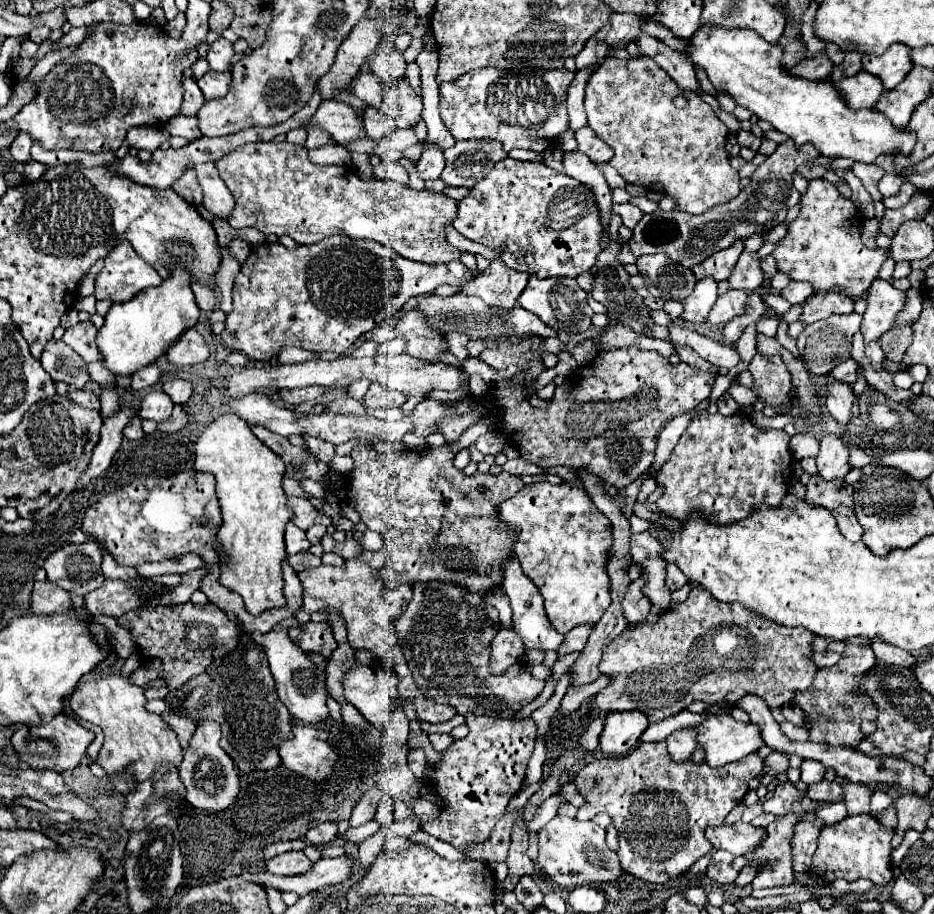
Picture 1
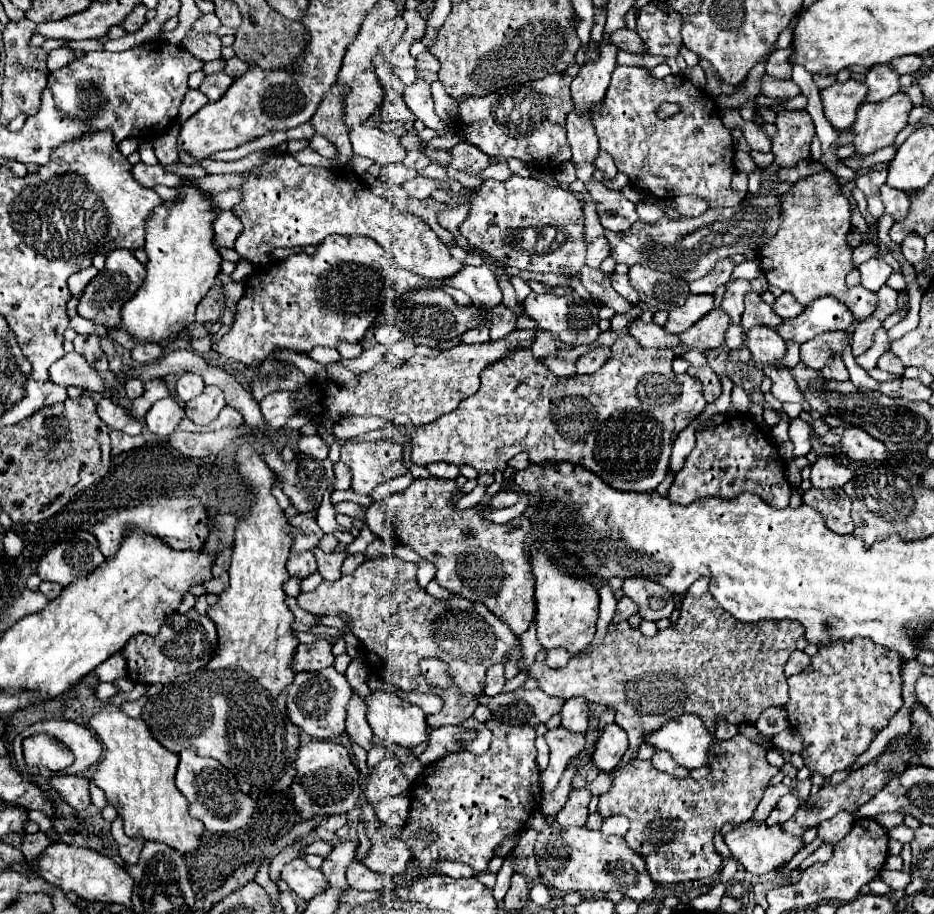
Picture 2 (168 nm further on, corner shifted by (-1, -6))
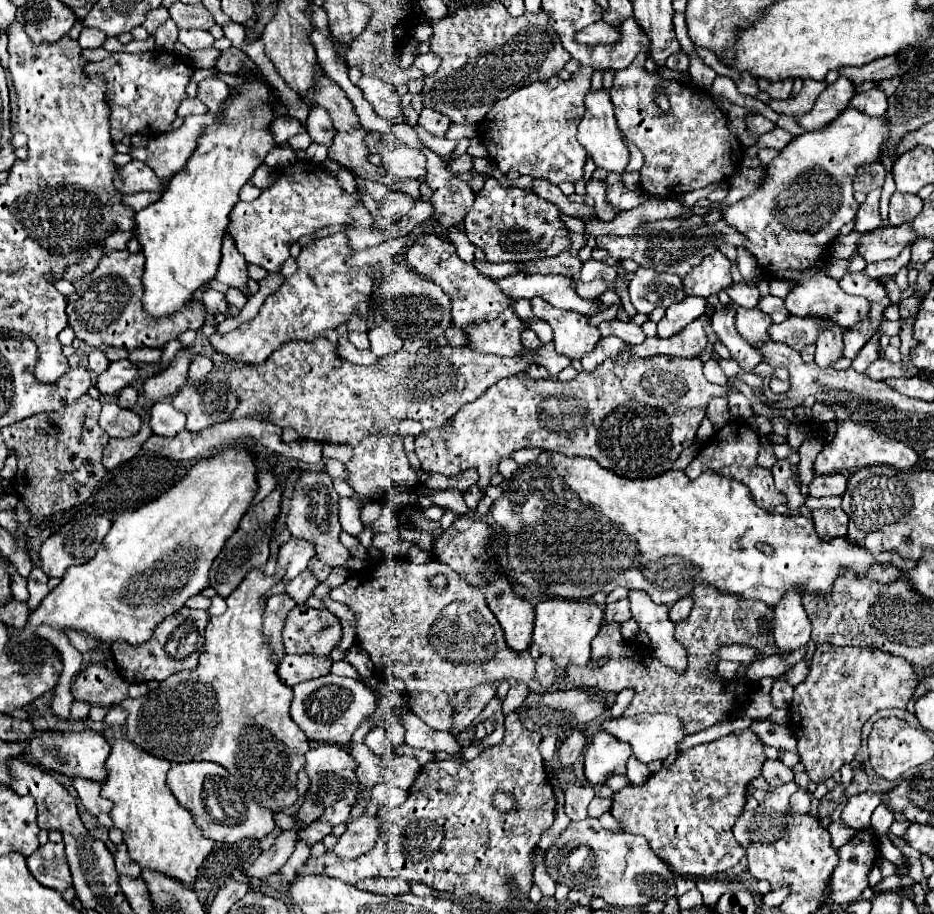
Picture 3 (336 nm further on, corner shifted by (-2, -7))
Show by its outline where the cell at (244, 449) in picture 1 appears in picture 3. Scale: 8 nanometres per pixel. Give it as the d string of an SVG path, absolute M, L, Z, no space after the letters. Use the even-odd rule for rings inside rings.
M251 569L245 579L239 583L237 591L231 593L225 601L227 601L227 613L223 613L221 617L211 617L211 621L207 623L205 629L205 647L199 655L199 665L195 671L181 671L181 673L175 673L171 675L169 679L161 681L159 689L153 689L147 697L139 697L139 699L125 699L121 703L121 707L125 707L129 711L129 717L127 717L127 737L143 747L145 751L149 751L151 755L157 755L161 759L167 759L171 763L181 763L181 761L213 761L213 763L219 763L223 765L243 787L243 791L247 791L247 795L251 795L251 799L255 799L255 803L267 807L267 809L275 809L279 811L281 807L289 807L291 803L295 803L297 799L297 789L295 789L295 783L297 783L297 771L303 769L305 765L305 753L309 751L309 741L305 737L305 733L293 723L293 719L289 717L289 705L291 705L291 699L293 699L293 689L287 687L279 675L277 675L277 663L271 661L271 653L273 653L273 647L269 645L269 639L263 635L263 611L265 611L265 593L283 577L283 569L273 573L273 575L265 575L263 569Z

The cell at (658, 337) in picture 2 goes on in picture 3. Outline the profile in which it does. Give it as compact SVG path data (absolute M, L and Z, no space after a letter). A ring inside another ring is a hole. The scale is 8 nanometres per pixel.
M613 319L613 321L599 323L597 327L599 327L599 331L601 331L603 337L615 335L615 337L623 339L627 345L639 345L639 343L643 343L643 339L645 339L645 333L643 333L641 325L637 325L637 323L633 323L633 321L625 323L625 321Z

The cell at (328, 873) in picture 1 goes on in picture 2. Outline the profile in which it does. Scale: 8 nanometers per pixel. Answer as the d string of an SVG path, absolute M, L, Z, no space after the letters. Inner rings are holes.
M352 862L350 864L350 870L346 872L346 878L348 878L348 884L356 890L380 890L380 892L386 892L386 890L392 890L394 884L390 878L378 874L378 872L372 872L368 866L364 866L362 862Z

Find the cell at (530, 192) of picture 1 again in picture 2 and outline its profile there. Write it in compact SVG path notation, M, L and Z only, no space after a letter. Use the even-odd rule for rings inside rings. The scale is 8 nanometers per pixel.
M512 176L506 182L482 182L482 186L476 190L476 196L472 198L470 216L462 222L460 232L472 246L478 246L492 258L518 270L532 270L542 274L560 274L566 270L576 276L586 258L582 204L572 192L552 188L534 178ZM526 228L538 228L534 230L538 234L538 240L532 246L528 246L524 240L512 240L514 232L522 232Z

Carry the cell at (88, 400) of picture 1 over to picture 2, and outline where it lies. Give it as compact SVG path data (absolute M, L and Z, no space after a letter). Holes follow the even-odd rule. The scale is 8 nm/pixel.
M100 398L98 400L98 416L112 430L122 430L130 436L136 436L136 434L142 432L142 424L136 418L130 418L128 410L122 408L120 404L114 404L110 398Z

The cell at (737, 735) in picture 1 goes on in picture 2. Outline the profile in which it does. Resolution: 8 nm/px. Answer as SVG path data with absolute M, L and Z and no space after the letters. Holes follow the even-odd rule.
M682 714L644 734L642 740L656 750L666 750L674 762L692 770L706 764L706 750L714 742L714 734L702 726L696 714Z

